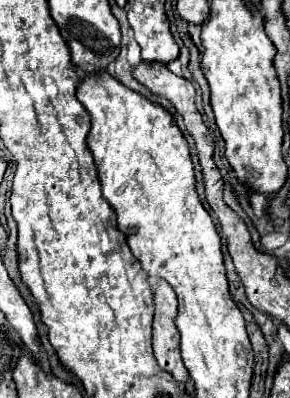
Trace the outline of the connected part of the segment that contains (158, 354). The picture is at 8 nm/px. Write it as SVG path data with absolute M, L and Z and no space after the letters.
M157 280L155 286L155 314L153 314L153 352L159 366L175 376L179 382L187 382L189 372L179 356L179 330L175 326L177 300L173 288L165 280Z

